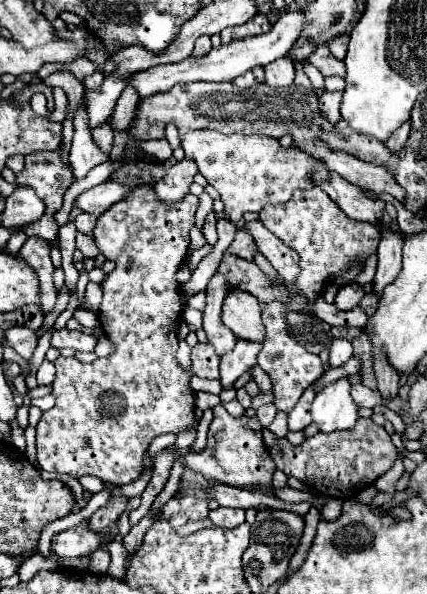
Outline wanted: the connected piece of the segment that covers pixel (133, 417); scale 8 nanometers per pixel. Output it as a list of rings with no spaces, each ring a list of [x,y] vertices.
[[[135,188],[135,192],[131,192],[131,196],[127,196],[127,200],[119,200],[119,204],[113,204],[107,212],[103,212],[103,216],[97,218],[97,226],[93,230],[93,240],[95,240],[97,248],[101,250],[101,254],[107,260],[117,262],[117,268],[113,272],[109,272],[107,278],[101,284],[101,288],[103,288],[103,302],[101,302],[101,308],[99,308],[99,324],[101,324],[105,336],[117,346],[117,350],[111,356],[97,358],[91,364],[83,364],[77,358],[65,358],[65,356],[59,356],[55,360],[57,374],[55,374],[55,380],[53,380],[53,394],[55,394],[57,402],[55,402],[55,406],[51,410],[43,412],[43,418],[37,424],[37,460],[39,460],[41,470],[67,474],[67,476],[73,476],[73,478],[97,476],[103,482],[129,484],[131,480],[139,478],[139,474],[143,472],[143,464],[141,464],[143,452],[149,448],[149,444],[151,444],[151,440],[155,436],[165,434],[165,432],[179,434],[179,432],[183,432],[185,428],[189,428],[193,424],[193,420],[195,420],[195,392],[189,386],[189,378],[191,376],[199,376],[199,378],[217,378],[219,376],[219,356],[215,354],[215,350],[213,350],[211,344],[197,344],[191,350],[191,360],[193,360],[193,368],[191,370],[183,370],[179,366],[177,358],[175,358],[175,352],[177,352],[177,334],[175,332],[177,332],[177,326],[179,326],[179,318],[183,314],[183,296],[181,296],[179,284],[175,280],[175,272],[179,270],[179,266],[183,264],[183,258],[189,252],[189,242],[191,242],[189,240],[189,232],[191,232],[191,228],[195,224],[197,206],[199,206],[199,198],[193,196],[191,192],[183,200],[179,200],[179,204],[167,204],[167,202],[163,202],[163,200],[159,200],[155,196],[153,188]]]

